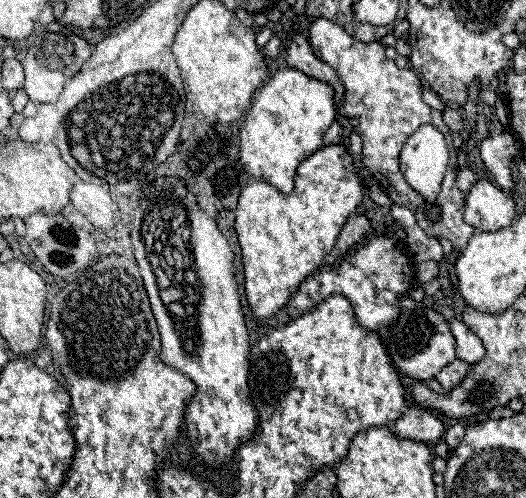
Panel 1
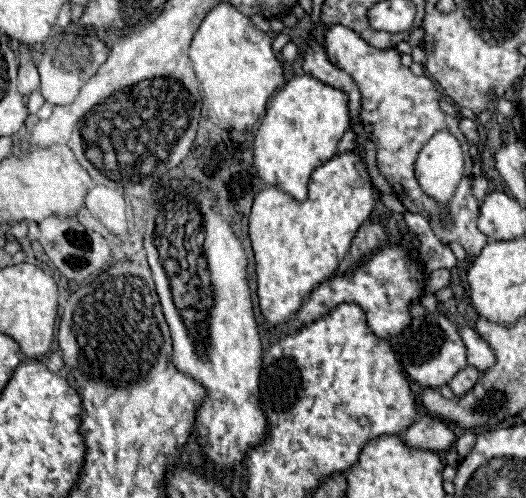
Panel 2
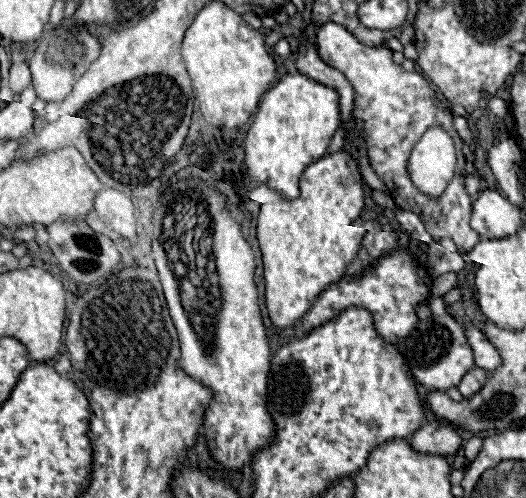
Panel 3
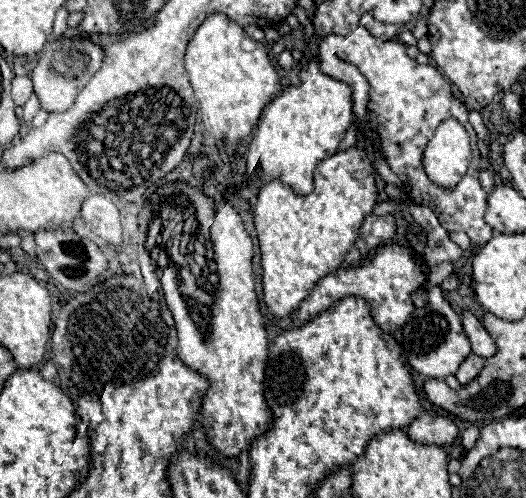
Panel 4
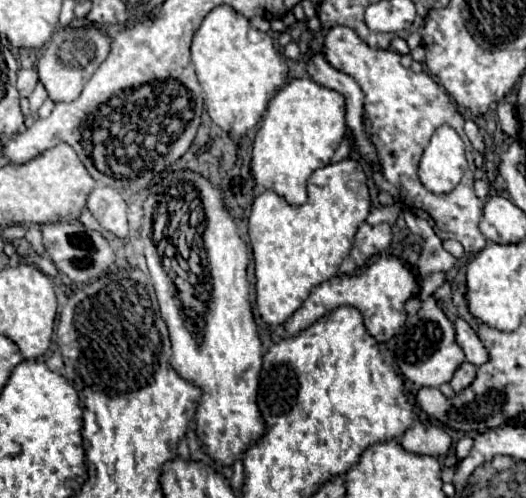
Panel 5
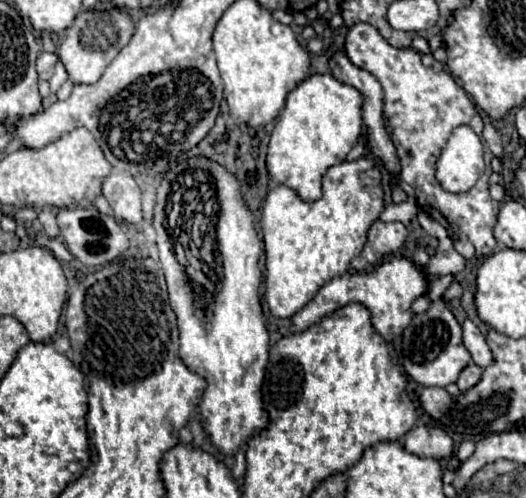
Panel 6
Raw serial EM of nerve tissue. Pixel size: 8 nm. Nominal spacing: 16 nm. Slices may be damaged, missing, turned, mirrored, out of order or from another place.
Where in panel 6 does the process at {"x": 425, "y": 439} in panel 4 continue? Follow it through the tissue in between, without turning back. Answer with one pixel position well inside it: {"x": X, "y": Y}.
{"x": 425, "y": 442}

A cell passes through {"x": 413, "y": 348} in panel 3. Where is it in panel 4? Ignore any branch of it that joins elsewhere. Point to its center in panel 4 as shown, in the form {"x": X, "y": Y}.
{"x": 434, "y": 341}

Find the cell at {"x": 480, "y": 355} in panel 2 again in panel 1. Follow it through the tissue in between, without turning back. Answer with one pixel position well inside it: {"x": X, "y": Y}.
{"x": 469, "y": 347}

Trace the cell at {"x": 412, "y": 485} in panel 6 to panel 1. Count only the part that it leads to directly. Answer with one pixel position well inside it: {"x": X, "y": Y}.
{"x": 388, "y": 483}

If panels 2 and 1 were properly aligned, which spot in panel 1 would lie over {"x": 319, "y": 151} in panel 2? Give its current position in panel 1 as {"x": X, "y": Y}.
{"x": 304, "y": 145}

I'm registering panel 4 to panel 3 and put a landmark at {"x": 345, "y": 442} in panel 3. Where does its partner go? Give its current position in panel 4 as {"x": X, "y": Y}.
{"x": 343, "y": 430}

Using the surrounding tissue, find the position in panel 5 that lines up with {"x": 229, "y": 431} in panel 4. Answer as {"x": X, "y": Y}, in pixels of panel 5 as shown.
{"x": 223, "y": 440}

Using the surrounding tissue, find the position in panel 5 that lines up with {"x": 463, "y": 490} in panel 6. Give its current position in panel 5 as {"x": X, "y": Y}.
{"x": 462, "y": 488}

